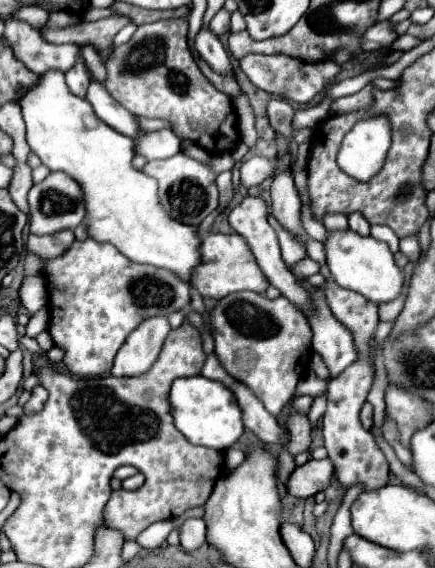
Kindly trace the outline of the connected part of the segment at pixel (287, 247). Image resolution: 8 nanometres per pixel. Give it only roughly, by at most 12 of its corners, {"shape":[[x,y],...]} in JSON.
{"shape":[[270,216],[270,226],[276,230],[282,258],[292,268],[306,256],[304,244],[296,242]]}

